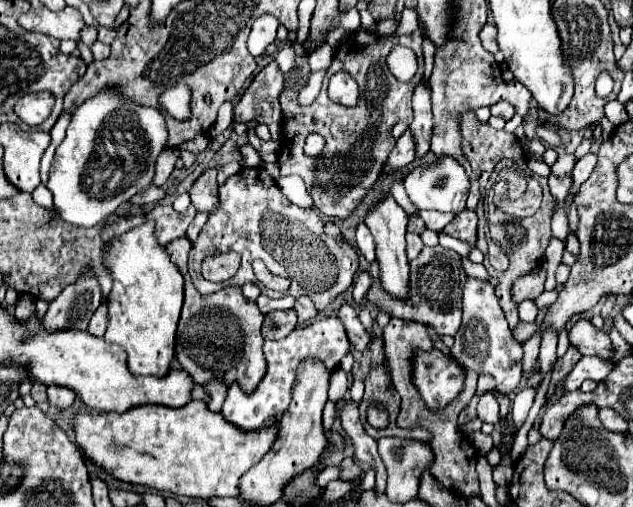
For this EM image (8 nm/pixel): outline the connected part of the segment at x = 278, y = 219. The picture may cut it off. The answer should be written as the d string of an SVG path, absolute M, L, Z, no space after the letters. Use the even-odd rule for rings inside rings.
M242 168L238 174L230 176L226 180L226 184L222 184L218 188L218 208L210 214L208 222L204 224L198 240L194 242L194 246L190 250L188 270L190 270L190 276L192 276L196 290L202 292L202 294L212 294L212 292L222 290L224 286L242 286L246 282L258 284L258 280L252 272L252 260L256 260L256 258L264 260L264 264L268 266L268 270L274 276L290 278L292 286L288 288L288 294L294 296L294 298L308 296L314 302L318 312L324 310L338 294L342 294L354 282L354 276L356 276L356 270L358 270L356 248L352 244L348 244L342 236L336 236L336 238L328 236L324 232L324 220L314 210L306 210L306 208L292 204L278 190L276 182L268 176L268 172L264 168ZM228 250L236 250L242 256L242 264L240 264L240 270L236 272L236 276L232 276L230 280L220 282L220 284L212 284L212 282L204 280L202 274L200 274L200 264L202 264L204 256L214 254L214 252L228 252Z

